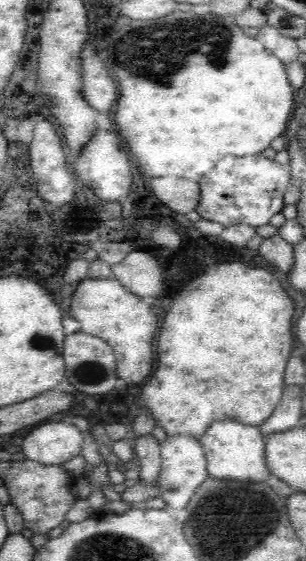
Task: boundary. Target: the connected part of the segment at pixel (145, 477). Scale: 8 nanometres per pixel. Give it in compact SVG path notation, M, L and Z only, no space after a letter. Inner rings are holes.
M151 433L145 436L135 436L134 456L137 456L139 465L138 482L143 484L157 484L161 472L162 460L160 457L160 445Z

